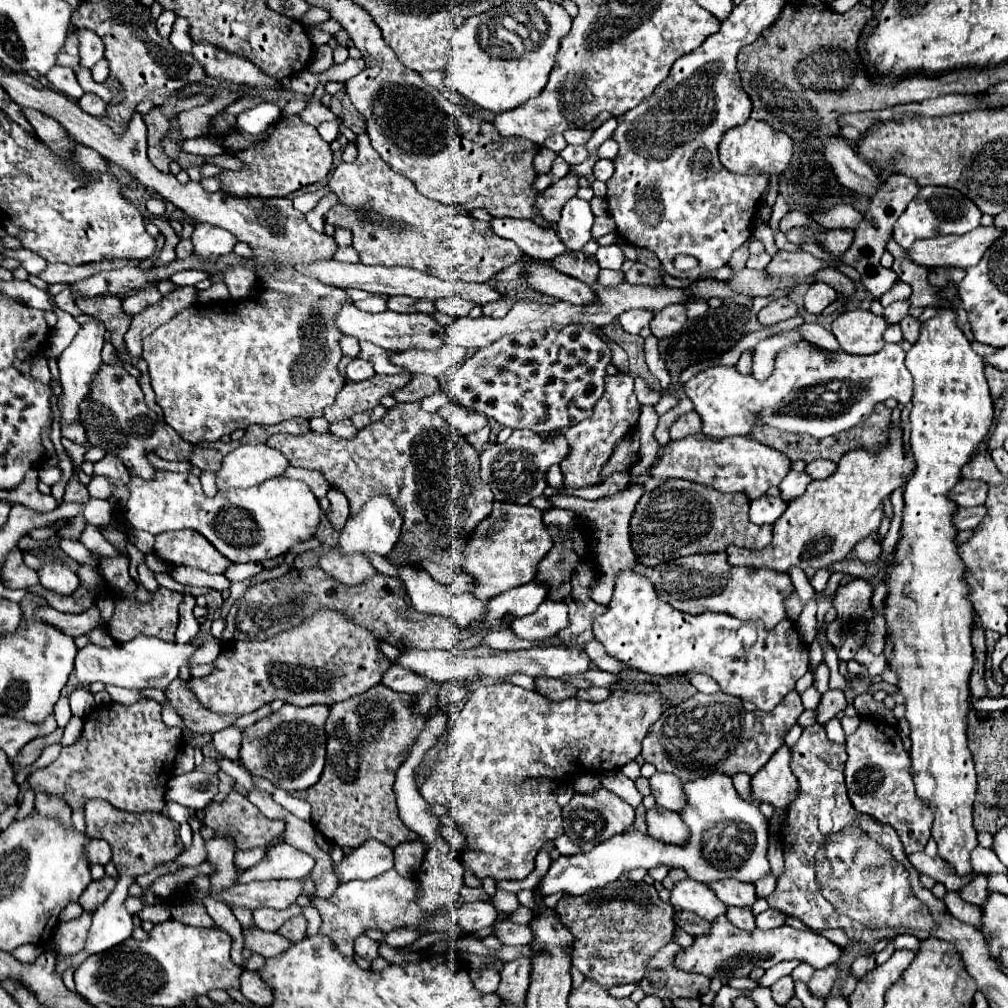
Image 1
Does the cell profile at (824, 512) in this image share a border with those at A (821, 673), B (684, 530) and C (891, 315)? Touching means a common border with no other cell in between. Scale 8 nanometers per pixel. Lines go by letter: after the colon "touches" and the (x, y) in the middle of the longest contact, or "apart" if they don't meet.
A: apart
B: touches (753, 548)
C: apart

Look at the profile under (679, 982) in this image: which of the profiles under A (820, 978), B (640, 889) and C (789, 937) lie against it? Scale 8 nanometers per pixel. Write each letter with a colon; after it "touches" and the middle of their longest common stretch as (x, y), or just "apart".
A: apart
B: touches (652, 957)
C: touches (686, 970)

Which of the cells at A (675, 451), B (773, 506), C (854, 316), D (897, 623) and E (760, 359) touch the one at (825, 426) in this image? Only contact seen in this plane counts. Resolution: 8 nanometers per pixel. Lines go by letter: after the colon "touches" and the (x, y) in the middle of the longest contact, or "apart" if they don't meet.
A: touches (723, 437)
B: apart
C: touches (862, 354)
D: touches (910, 375)
E: touches (774, 363)

